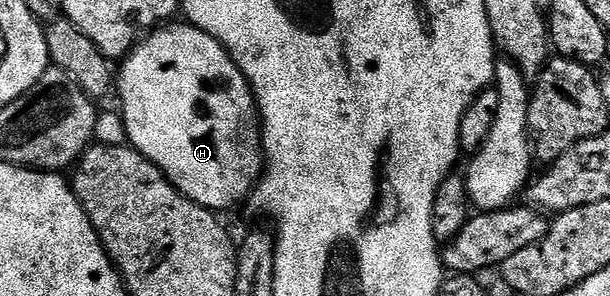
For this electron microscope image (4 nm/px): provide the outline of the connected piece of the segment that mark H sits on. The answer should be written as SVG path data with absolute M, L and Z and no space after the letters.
M174 21L169 25L163 26L161 29L151 30L135 46L134 50L125 59L121 60L120 70L116 75L117 95L119 101L122 102L120 114L126 126L126 138L129 146L135 147L141 155L148 157L148 161L156 164L170 184L181 195L188 196L191 201L198 203L202 207L207 207L212 212L223 213L222 211L228 210L229 207L236 206L241 199L243 202L249 196L250 192L253 191L255 183L258 182L264 170L262 125L258 113L258 100L254 98L254 90L250 87L250 82L244 77L244 73L234 64L230 54L211 35L204 33L199 27L193 27L191 23L185 21Z

